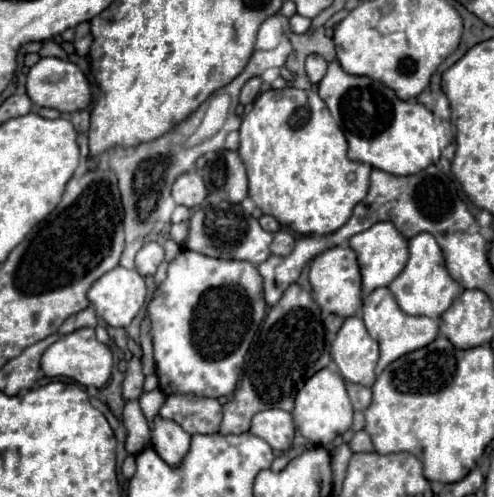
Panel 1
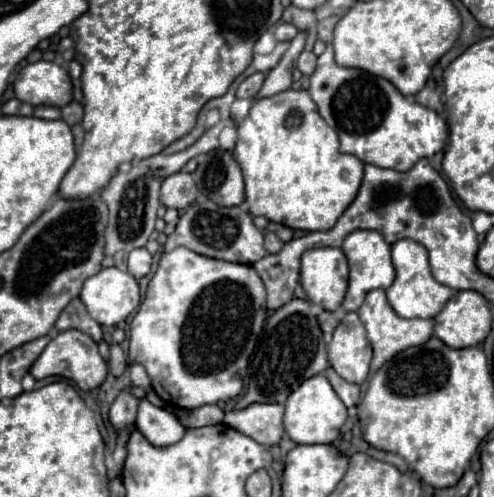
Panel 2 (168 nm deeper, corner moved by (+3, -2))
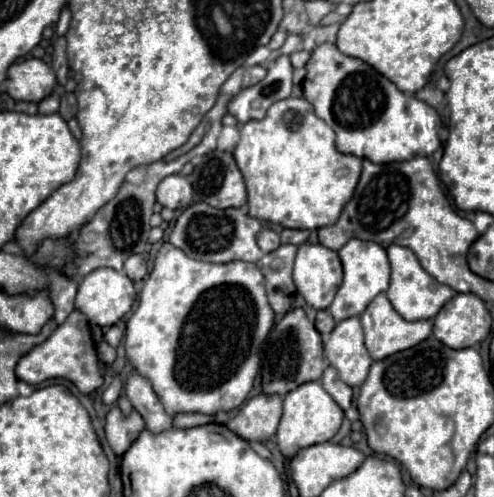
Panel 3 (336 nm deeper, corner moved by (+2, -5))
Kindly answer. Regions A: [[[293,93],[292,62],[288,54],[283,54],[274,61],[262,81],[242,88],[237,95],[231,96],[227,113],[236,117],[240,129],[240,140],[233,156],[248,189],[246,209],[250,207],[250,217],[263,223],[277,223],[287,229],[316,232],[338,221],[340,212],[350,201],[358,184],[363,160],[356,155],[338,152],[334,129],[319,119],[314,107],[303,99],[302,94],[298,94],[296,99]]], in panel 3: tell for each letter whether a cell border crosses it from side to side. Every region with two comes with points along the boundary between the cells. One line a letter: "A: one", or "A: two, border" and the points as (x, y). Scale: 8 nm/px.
A: two, border (293, 94), (276, 100), (261, 118), (248, 120), (239, 126)

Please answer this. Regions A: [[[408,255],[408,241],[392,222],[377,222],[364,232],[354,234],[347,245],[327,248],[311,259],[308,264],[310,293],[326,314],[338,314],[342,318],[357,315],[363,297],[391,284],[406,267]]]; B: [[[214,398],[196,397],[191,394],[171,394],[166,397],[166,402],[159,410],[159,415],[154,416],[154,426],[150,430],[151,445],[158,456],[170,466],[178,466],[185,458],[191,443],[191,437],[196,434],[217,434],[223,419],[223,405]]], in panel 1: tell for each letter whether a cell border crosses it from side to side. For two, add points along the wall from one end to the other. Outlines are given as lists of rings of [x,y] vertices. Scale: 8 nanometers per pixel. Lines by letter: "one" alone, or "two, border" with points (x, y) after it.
A: two, border (349, 244), (358, 264), (360, 293), (363, 296)
B: two, border (159, 415), (167, 419), (173, 419), (191, 436)

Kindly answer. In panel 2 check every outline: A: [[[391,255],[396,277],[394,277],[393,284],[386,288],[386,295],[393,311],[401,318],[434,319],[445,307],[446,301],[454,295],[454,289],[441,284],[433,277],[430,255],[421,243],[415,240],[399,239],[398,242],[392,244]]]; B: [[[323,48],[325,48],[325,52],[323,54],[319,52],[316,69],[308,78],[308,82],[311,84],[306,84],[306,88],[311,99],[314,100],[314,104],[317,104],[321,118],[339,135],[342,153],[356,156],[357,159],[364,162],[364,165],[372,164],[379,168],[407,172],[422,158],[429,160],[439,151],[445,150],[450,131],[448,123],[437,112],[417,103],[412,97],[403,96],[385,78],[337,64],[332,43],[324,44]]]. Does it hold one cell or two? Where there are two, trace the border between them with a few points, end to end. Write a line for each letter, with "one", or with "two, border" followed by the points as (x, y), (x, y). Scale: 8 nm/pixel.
A: one
B: one

